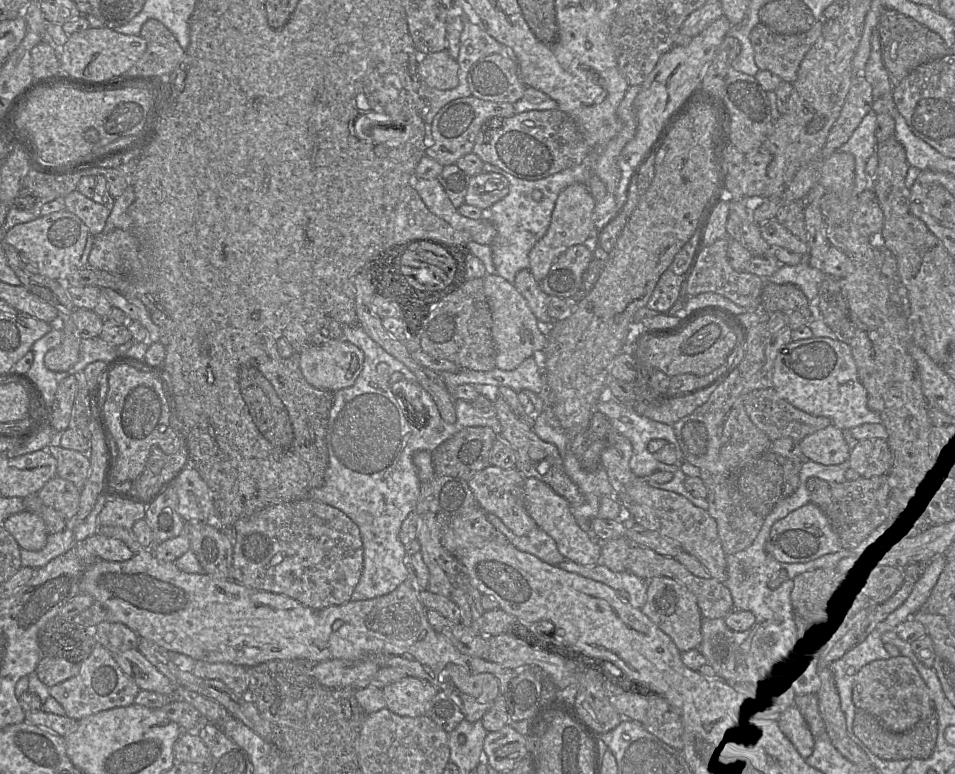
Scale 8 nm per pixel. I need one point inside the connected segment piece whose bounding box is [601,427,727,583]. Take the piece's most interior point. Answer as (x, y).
(671, 515)

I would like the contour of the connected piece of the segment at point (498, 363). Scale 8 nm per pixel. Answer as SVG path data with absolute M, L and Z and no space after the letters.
M498 274L484 276L484 291L492 315L492 338L495 348L495 366L502 370L513 370L535 352L543 352L546 346L546 330L540 325L526 299L513 283Z

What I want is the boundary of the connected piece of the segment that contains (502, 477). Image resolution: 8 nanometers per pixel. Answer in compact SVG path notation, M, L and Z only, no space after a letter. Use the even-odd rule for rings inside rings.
M490 464L468 480L468 485L482 510L496 515L514 534L523 536L537 526L525 508L524 481L516 468L502 469Z

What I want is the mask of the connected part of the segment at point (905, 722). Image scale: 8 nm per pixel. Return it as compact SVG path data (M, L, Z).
M903 655L875 660L863 666L853 684L852 701L857 709L877 717L884 728L893 733L906 732L935 713L929 688L913 662Z

